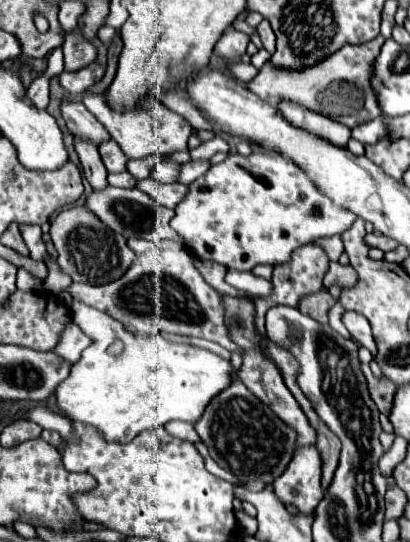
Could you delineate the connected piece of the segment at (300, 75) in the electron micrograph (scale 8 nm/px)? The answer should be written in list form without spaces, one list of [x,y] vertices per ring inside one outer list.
[[[382,35],[364,45],[344,45],[336,53],[328,55],[328,59],[322,59],[320,63],[302,69],[282,69],[276,67],[272,61],[266,61],[264,67],[258,71],[258,75],[248,83],[248,89],[260,95],[260,99],[270,101],[276,109],[278,101],[300,103],[302,107],[320,111],[322,115],[328,115],[330,119],[336,119],[338,123],[344,123],[346,127],[354,129],[354,125],[368,123],[382,115],[376,97],[370,89],[372,63],[378,57],[382,45],[384,45]]]

